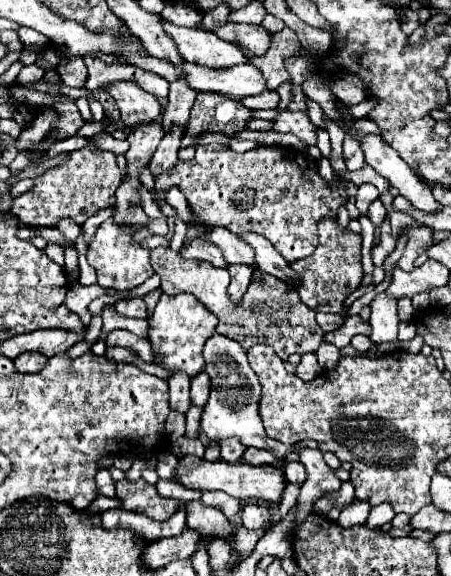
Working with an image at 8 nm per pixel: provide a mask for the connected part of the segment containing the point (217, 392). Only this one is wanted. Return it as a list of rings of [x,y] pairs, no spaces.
[[[215,333],[203,349],[205,355],[205,371],[211,379],[211,397],[207,405],[203,407],[201,415],[201,429],[209,439],[223,441],[227,437],[239,437],[239,441],[245,447],[257,447],[267,449],[279,459],[285,459],[291,453],[291,445],[283,445],[275,439],[269,439],[263,431],[263,423],[259,417],[259,397],[261,397],[261,385],[249,367],[247,355],[243,347],[237,341],[229,341],[229,337]]]

